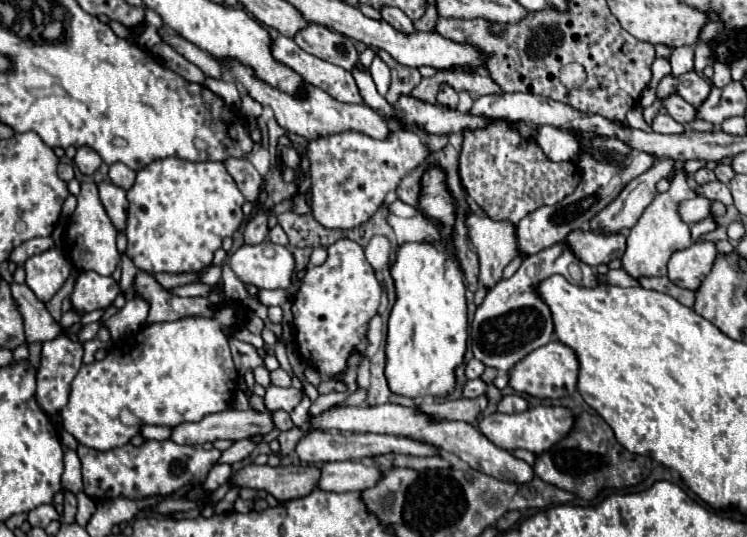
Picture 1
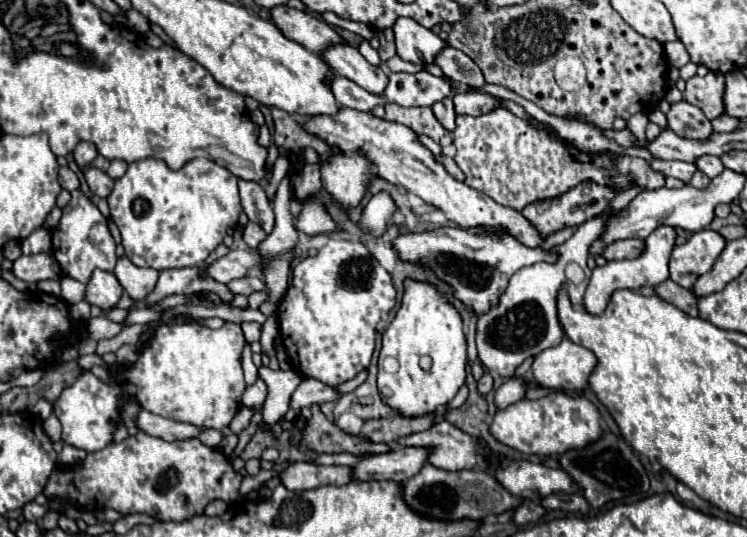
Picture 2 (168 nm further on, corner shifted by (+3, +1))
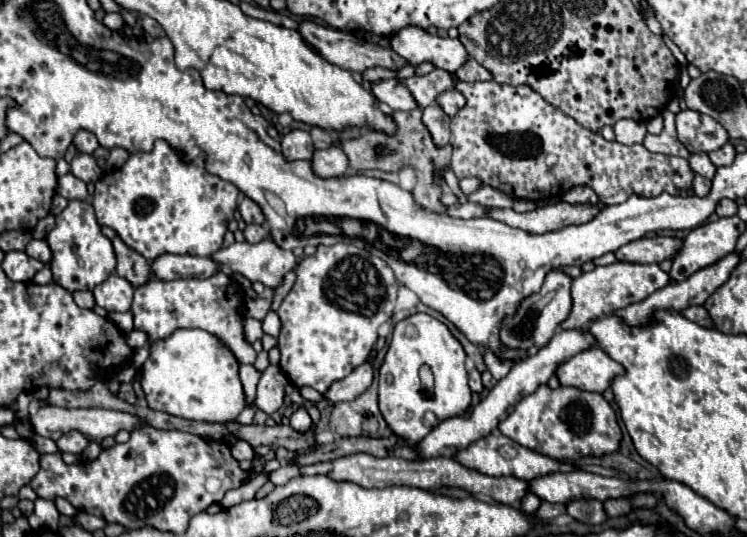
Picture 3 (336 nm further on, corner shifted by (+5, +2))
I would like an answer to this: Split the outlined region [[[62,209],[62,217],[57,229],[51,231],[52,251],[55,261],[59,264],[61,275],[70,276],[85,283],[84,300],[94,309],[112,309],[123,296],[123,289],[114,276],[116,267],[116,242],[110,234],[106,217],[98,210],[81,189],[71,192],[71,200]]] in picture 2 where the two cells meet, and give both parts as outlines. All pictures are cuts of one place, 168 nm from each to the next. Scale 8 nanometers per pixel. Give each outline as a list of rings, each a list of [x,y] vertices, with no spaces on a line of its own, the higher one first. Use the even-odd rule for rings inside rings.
[[[81,189],[71,192],[71,200],[62,209],[62,217],[57,229],[51,231],[52,251],[55,261],[59,264],[61,275],[70,276],[82,283],[87,283],[94,270],[113,272],[116,267],[116,242],[110,234],[106,217],[98,210]]]
[[[94,270],[90,279],[85,283],[84,300],[94,309],[112,309],[123,296],[123,289],[113,272]]]

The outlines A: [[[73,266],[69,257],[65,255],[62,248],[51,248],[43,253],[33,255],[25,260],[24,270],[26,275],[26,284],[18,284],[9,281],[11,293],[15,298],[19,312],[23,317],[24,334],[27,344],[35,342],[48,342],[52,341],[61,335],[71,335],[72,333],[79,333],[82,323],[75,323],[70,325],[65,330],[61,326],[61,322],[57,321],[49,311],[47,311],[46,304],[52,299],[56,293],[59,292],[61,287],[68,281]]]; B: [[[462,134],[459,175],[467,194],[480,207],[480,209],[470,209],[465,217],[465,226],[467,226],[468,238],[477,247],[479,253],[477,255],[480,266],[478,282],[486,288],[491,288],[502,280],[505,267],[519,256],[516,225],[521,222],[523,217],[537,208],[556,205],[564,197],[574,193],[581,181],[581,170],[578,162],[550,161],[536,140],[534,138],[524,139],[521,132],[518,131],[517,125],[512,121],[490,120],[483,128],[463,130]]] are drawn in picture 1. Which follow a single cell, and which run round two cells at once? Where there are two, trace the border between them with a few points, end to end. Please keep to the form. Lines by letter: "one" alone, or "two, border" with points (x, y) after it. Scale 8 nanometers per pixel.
A: two, border (25, 285), (35, 295), (45, 304)
B: two, border (480, 209), (492, 218), (508, 219), (515, 225)

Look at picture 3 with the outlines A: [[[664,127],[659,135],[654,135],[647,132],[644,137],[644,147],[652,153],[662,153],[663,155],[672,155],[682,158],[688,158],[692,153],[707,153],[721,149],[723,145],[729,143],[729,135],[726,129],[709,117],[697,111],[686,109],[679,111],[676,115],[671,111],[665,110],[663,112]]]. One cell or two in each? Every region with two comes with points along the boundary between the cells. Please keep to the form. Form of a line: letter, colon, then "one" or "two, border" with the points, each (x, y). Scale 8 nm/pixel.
A: two, border (675, 115), (674, 123), (677, 138), (690, 153)

